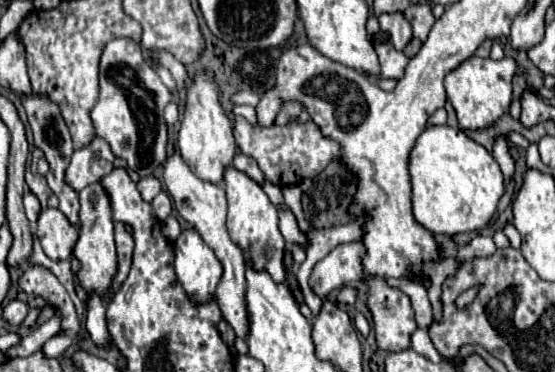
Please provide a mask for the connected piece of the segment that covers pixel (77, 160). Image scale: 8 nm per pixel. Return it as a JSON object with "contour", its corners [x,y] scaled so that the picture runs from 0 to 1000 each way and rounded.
{"contour":[[[169,368],[148,401],[130,411],[130,433],[119,454],[119,492],[137,513],[148,513],[155,497],[180,487],[205,454],[209,417],[184,368]]]}

